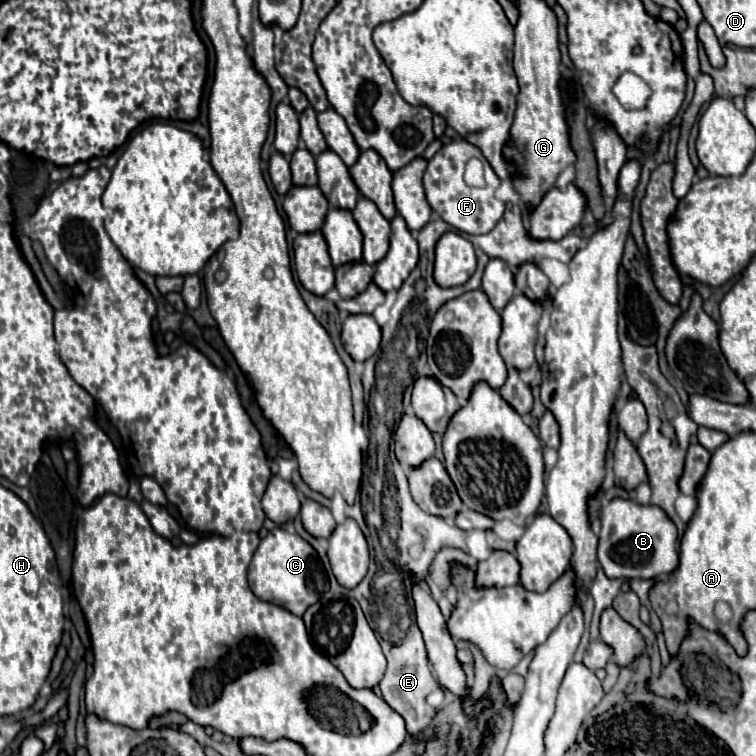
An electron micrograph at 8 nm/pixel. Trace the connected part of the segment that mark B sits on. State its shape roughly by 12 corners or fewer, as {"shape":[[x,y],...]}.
{"shape":[[614,498],[600,510],[608,578],[678,566],[678,532],[658,506]]}

